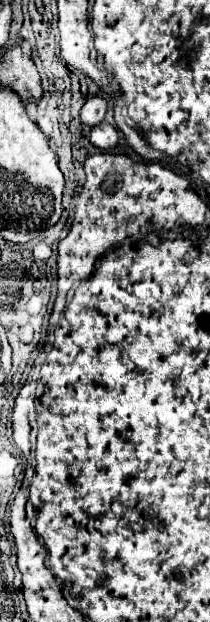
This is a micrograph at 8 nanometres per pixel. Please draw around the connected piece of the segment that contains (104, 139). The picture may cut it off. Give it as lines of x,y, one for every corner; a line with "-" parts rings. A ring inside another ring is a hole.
101,122
101,124
93,126
93,130
91,130
91,144
101,148
101,150
115,148
117,140
119,140
117,130
113,126
109,126
107,122

